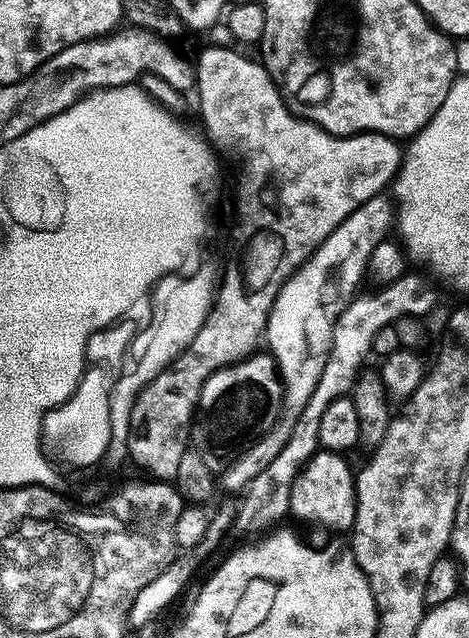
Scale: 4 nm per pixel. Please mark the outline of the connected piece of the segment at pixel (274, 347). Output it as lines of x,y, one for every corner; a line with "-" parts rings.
382,194
373,196
352,210
352,214
344,218
344,222
340,222
340,226
336,226
336,230
332,230
322,245
284,282
266,320
264,333
265,343
270,343
269,355
273,356
282,378
282,409
272,430
265,432
240,459
233,460
221,473
221,487
223,484
228,491
241,493
260,470
266,469
280,455
288,438
292,438
296,418
300,418
304,406
308,406
308,398
312,398
312,390
316,390
316,382
320,382
320,374
324,374
336,322
359,291
358,283
363,283
372,250
391,235
395,220
391,201

